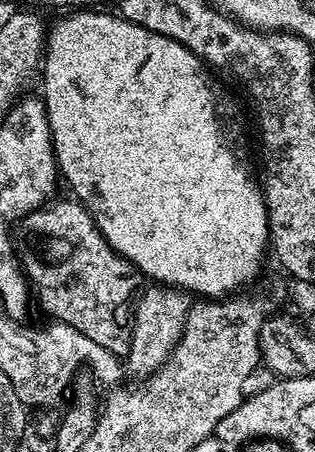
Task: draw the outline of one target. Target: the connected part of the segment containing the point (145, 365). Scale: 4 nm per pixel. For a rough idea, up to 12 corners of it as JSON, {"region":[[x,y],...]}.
{"region":[[151,286],[133,304],[126,371],[150,376],[171,357],[193,303]]}

